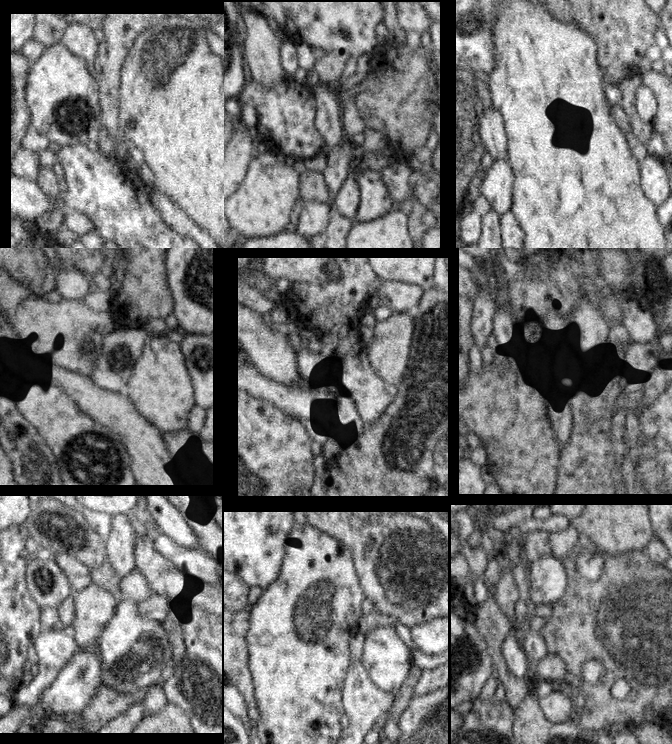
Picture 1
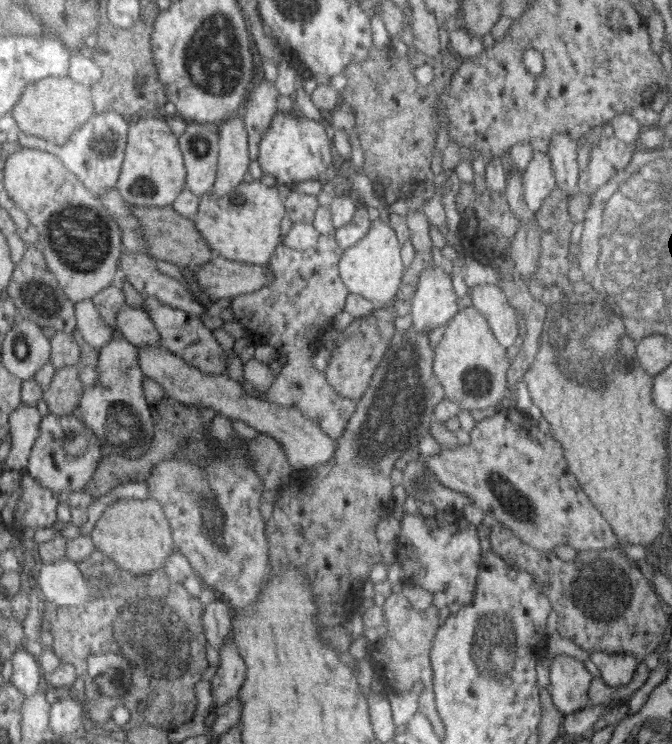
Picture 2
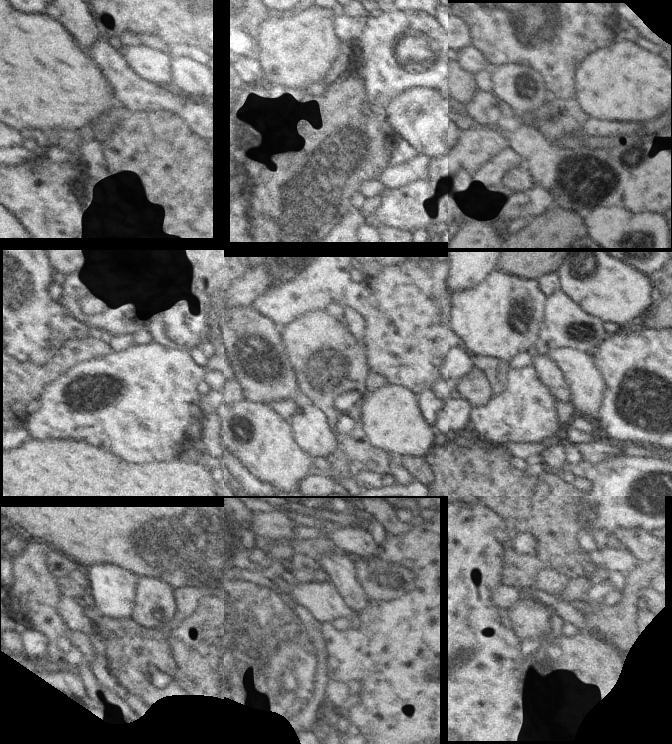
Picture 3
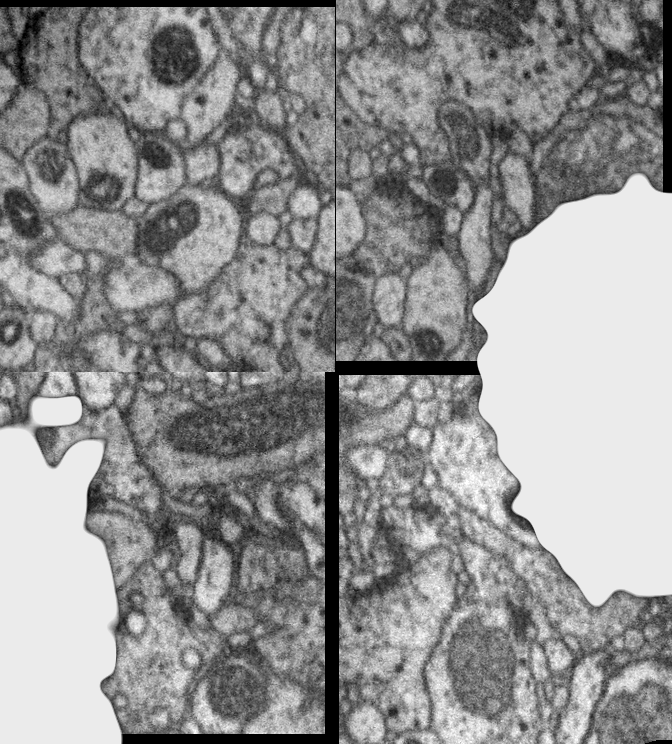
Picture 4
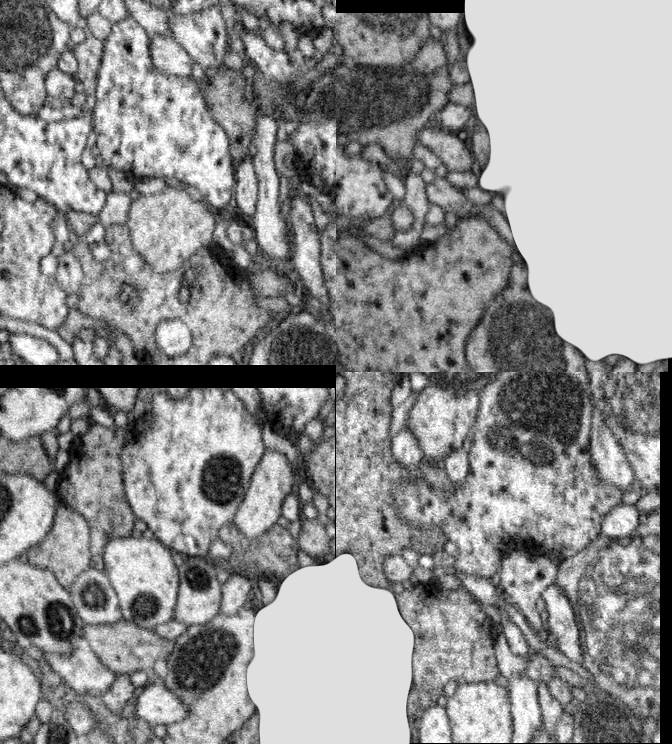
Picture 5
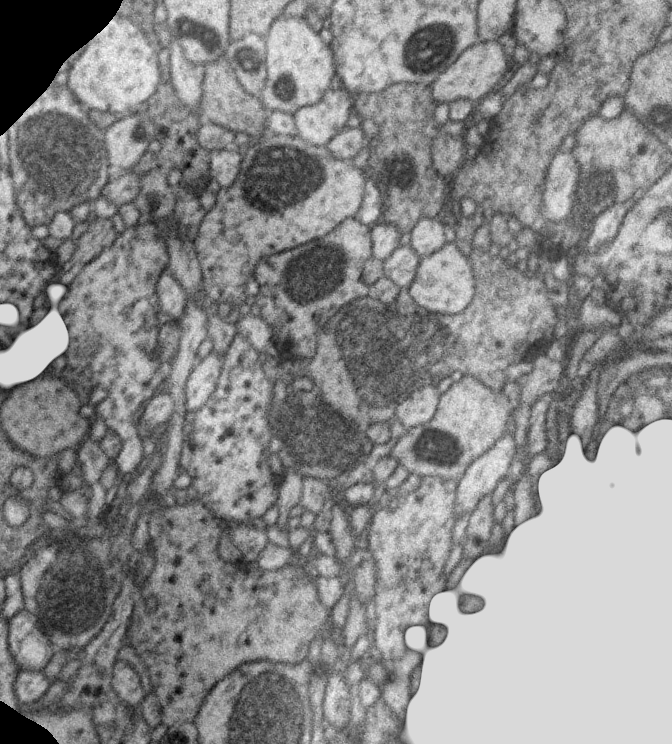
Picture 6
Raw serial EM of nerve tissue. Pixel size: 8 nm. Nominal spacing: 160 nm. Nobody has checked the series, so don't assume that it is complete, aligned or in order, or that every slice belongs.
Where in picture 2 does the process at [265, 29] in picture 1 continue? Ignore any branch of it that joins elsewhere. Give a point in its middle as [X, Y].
[263, 104]

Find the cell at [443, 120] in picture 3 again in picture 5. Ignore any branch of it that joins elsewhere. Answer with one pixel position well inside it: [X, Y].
[168, 56]

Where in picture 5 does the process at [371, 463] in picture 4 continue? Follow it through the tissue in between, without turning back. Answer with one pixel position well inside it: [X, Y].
[454, 149]

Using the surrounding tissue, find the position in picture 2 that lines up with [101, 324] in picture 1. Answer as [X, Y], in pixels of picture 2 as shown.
[100, 102]

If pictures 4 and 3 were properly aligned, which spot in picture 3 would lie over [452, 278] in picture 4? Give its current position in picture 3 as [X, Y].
[282, 484]

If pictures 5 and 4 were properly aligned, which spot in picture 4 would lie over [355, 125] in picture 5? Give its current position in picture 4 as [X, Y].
[297, 436]

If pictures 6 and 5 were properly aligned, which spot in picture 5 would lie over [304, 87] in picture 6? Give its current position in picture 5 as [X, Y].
[154, 587]

